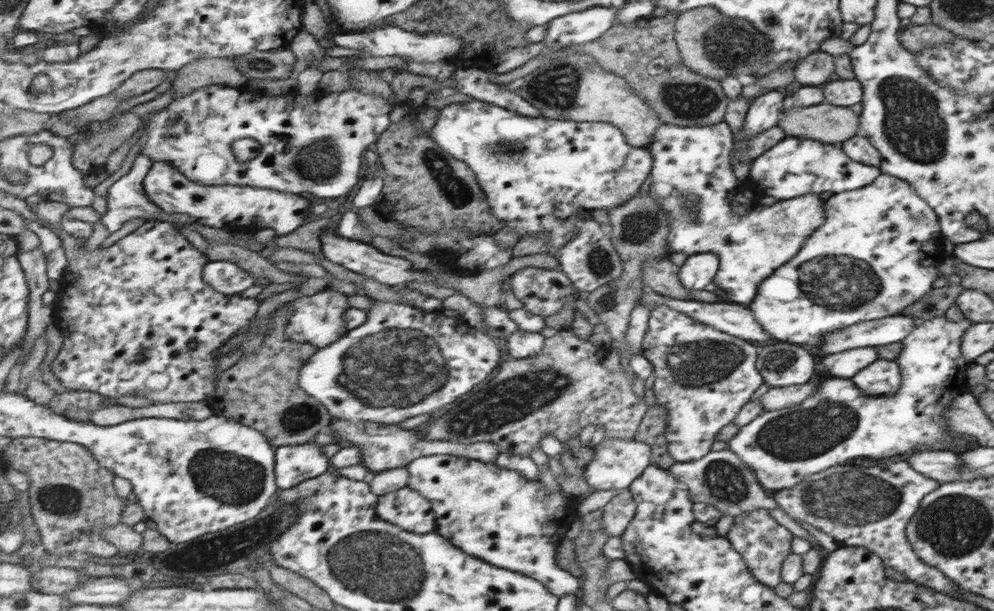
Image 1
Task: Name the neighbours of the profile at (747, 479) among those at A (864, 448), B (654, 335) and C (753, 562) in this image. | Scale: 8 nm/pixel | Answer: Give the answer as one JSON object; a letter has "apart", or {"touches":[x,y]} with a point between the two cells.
{"A":{"touches":[746,468]},"B":{"touches":[692,461]},"C":{"touches":[751,510]}}

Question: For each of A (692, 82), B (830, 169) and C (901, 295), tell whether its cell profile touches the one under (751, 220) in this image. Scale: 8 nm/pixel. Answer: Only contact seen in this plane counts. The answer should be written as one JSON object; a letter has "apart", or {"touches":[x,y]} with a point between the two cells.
{"A":{"touches":[688,124]},"B":{"touches":[798,195]},"C":{"touches":[793,256]}}

